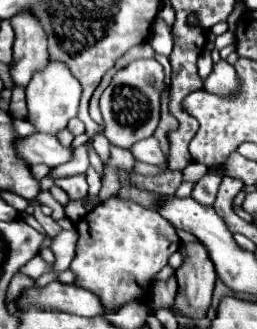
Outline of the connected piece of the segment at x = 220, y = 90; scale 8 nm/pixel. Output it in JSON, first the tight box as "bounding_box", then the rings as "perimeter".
{"bounding_box":[204,61,240,97],"perimeter":[[[226,61],[216,63],[208,79],[204,81],[204,89],[220,97],[234,97],[238,93],[238,85],[240,81],[236,77],[236,69]]]}

